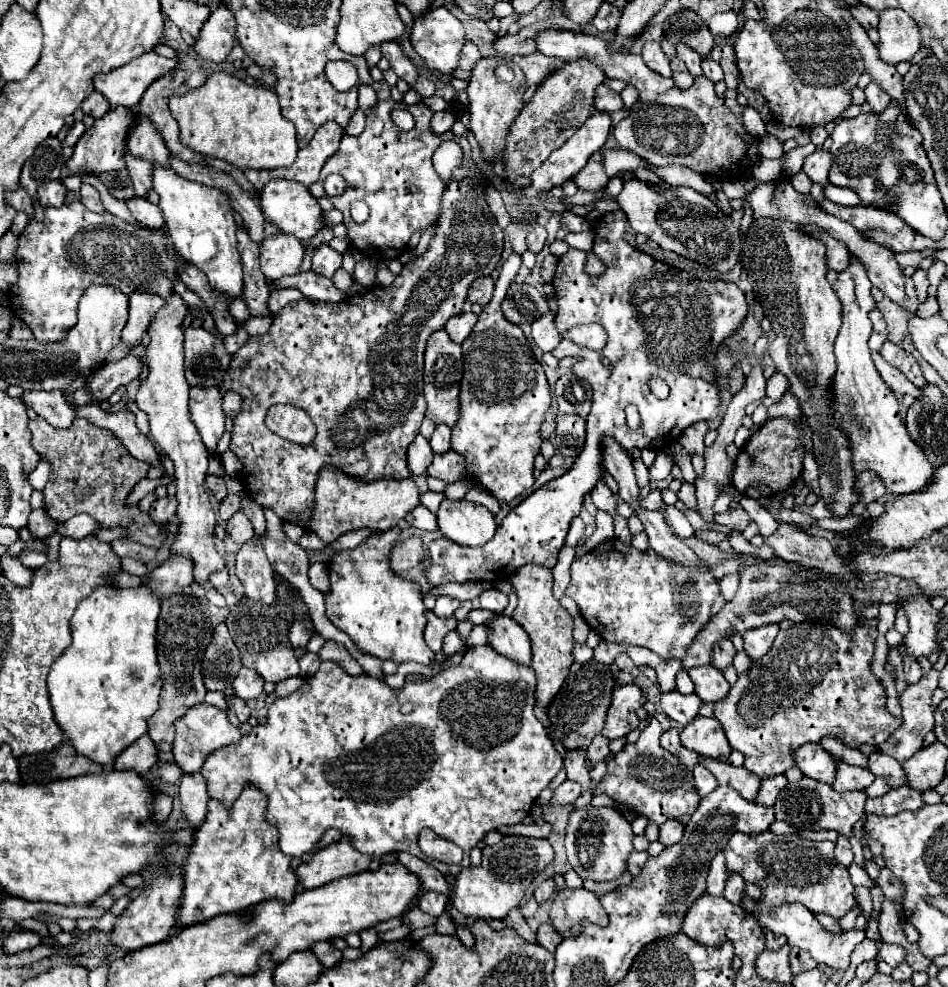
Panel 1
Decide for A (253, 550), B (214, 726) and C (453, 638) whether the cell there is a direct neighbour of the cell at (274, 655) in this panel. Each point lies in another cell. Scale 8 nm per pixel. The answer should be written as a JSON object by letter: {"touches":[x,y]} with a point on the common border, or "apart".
{"A":{"touches":[258,601]},"B":"apart","C":"apart"}

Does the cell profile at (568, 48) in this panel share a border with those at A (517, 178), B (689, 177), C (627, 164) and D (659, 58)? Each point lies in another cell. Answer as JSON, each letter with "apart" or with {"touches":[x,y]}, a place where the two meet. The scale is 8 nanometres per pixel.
{"A":{"touches":[592,62]},"B":{"touches":[679,165]},"C":{"touches":[637,156]},"D":{"touches":[652,69]}}

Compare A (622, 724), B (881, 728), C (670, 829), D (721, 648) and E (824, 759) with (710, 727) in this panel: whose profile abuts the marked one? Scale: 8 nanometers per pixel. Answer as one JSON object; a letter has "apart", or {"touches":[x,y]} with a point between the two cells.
{"A":"apart","B":{"touches":[724,732]},"C":"apart","D":"apart","E":"apart"}

